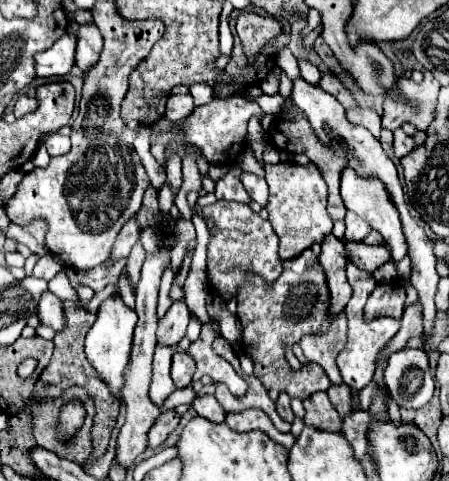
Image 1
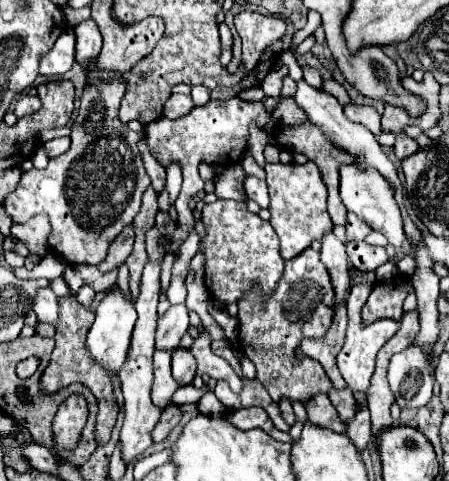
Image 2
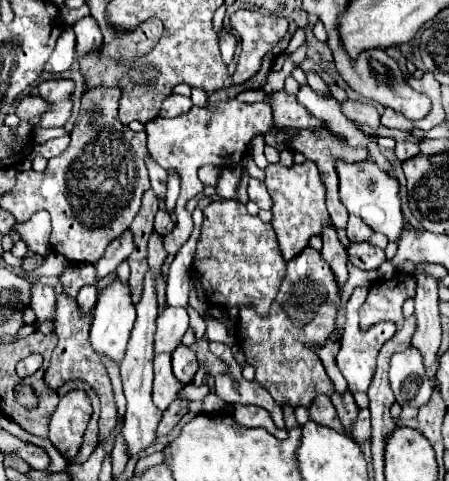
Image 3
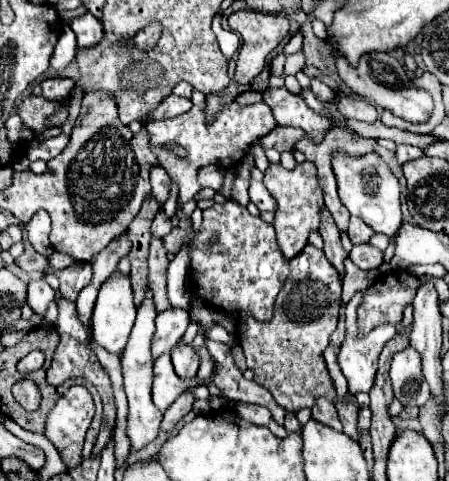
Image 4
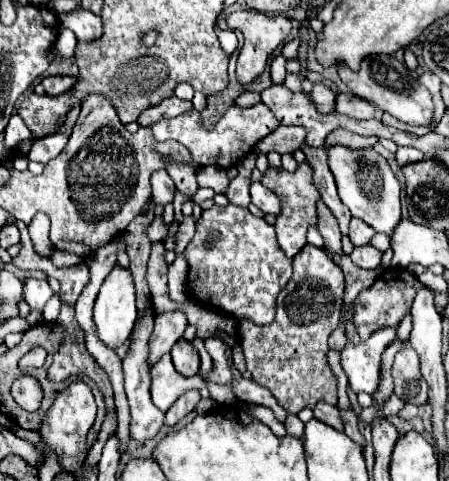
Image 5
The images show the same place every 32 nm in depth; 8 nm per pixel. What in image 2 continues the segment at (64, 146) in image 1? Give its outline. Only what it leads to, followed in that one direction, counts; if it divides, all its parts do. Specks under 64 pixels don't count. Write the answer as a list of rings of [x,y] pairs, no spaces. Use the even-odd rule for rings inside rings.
[[[64,136],[64,138],[54,138],[54,140],[48,140],[42,144],[44,152],[48,154],[48,158],[54,158],[54,156],[60,156],[64,154],[68,148],[70,148],[70,138]]]

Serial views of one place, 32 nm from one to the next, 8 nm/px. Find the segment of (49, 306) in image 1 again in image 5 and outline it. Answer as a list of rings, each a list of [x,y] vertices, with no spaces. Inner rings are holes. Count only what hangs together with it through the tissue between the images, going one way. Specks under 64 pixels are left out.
[[[28,278],[24,280],[24,300],[28,302],[28,306],[32,310],[42,310],[44,304],[50,300],[52,296],[52,288],[46,280],[38,280],[38,278]]]

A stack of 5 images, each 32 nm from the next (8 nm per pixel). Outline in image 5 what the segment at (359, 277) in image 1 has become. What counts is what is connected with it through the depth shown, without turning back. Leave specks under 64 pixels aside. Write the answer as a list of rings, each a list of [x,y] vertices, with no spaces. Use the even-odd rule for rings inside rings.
[[[382,328],[380,332],[372,334],[366,342],[354,346],[352,342],[346,344],[342,350],[342,368],[348,374],[350,386],[356,394],[360,392],[376,392],[380,382],[380,358],[382,352],[396,340],[394,328]]]

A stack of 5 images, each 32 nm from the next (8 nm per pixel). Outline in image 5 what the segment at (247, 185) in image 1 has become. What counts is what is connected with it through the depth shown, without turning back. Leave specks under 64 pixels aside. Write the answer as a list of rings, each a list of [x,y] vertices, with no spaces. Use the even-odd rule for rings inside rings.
[[[254,182],[254,184],[250,186],[250,194],[252,194],[252,202],[254,202],[264,214],[274,214],[274,216],[280,214],[282,204],[280,204],[280,198],[278,198],[272,190],[264,188],[260,182]]]

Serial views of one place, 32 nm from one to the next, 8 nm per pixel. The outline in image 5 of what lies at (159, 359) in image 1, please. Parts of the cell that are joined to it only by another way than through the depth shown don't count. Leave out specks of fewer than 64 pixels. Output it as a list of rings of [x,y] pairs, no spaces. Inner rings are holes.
[[[162,356],[162,360],[158,364],[154,364],[154,368],[150,370],[150,394],[152,394],[152,402],[166,412],[184,392],[192,390],[192,388],[204,388],[206,382],[204,380],[192,380],[186,378],[182,374],[176,372],[172,358],[170,356]]]

